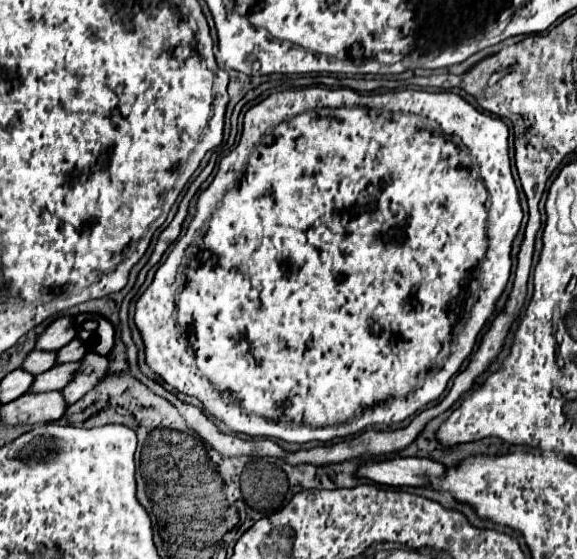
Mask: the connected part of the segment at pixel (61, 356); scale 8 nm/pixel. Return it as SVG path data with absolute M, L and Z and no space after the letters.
M73 339L69 345L57 351L57 363L69 363L69 361L81 361L87 355L87 347L81 345L81 339Z

